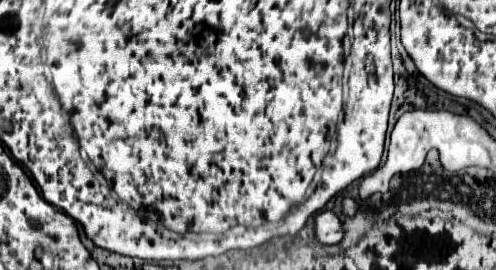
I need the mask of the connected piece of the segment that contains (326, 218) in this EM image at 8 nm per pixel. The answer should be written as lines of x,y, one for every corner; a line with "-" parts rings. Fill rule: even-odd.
320,211
314,217
314,231
316,231
316,239
324,245
334,245
344,235
338,217
332,211

